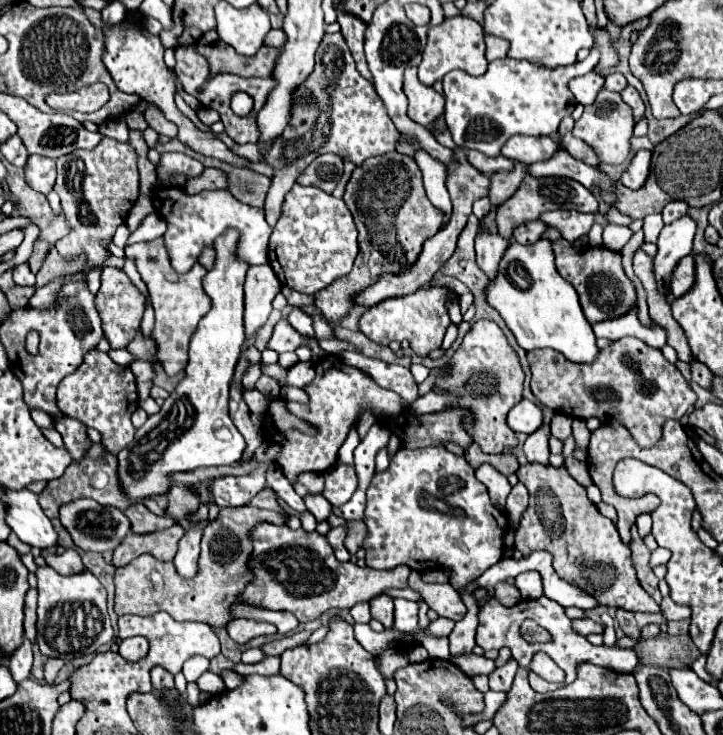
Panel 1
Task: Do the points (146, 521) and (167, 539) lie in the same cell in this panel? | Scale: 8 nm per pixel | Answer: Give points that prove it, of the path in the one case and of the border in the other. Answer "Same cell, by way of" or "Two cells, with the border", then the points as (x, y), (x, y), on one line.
Two cells, with the border (131, 532), (135, 532), (136, 534), (149, 534), (153, 531), (169, 528), (170, 526), (173, 526), (175, 524)

